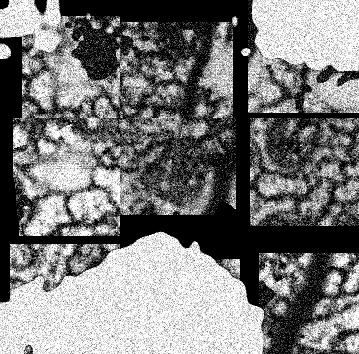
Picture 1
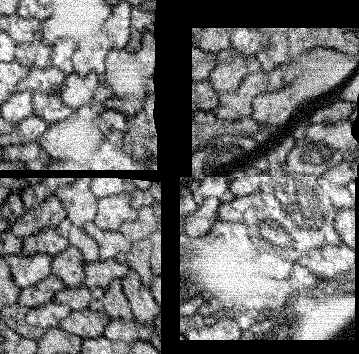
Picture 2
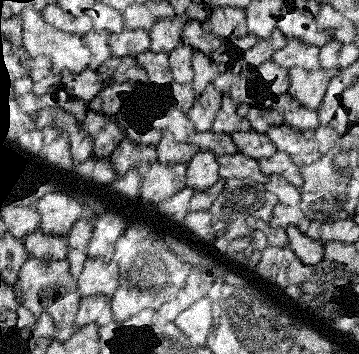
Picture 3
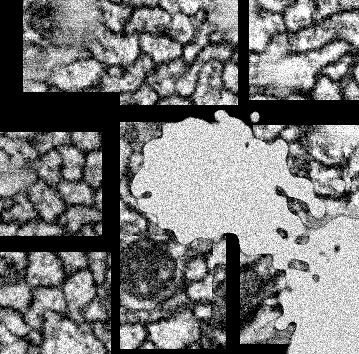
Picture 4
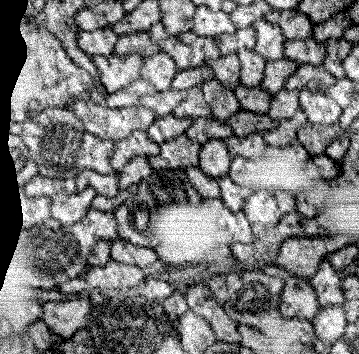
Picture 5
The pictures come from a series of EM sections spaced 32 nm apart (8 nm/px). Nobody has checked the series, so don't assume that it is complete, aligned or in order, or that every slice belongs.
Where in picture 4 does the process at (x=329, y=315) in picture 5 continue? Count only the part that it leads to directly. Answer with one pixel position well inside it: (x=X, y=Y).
(x=81, y=289)

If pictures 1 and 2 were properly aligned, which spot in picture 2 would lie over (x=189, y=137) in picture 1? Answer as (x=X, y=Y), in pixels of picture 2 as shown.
(x=298, y=314)

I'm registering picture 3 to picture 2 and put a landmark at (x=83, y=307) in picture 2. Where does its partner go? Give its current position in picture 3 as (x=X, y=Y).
(x=255, y=129)

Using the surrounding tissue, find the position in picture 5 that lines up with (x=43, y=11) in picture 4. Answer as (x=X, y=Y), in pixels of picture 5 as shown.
(x=164, y=180)

